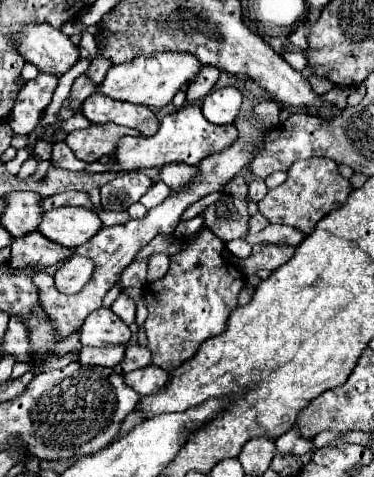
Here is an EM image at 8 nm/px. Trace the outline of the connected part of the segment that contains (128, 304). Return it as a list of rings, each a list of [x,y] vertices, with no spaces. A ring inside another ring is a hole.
[[[121,293],[121,295],[115,299],[115,303],[111,305],[111,309],[113,309],[127,325],[131,325],[131,323],[135,321],[135,301],[133,301],[131,297],[127,297],[125,293]]]

